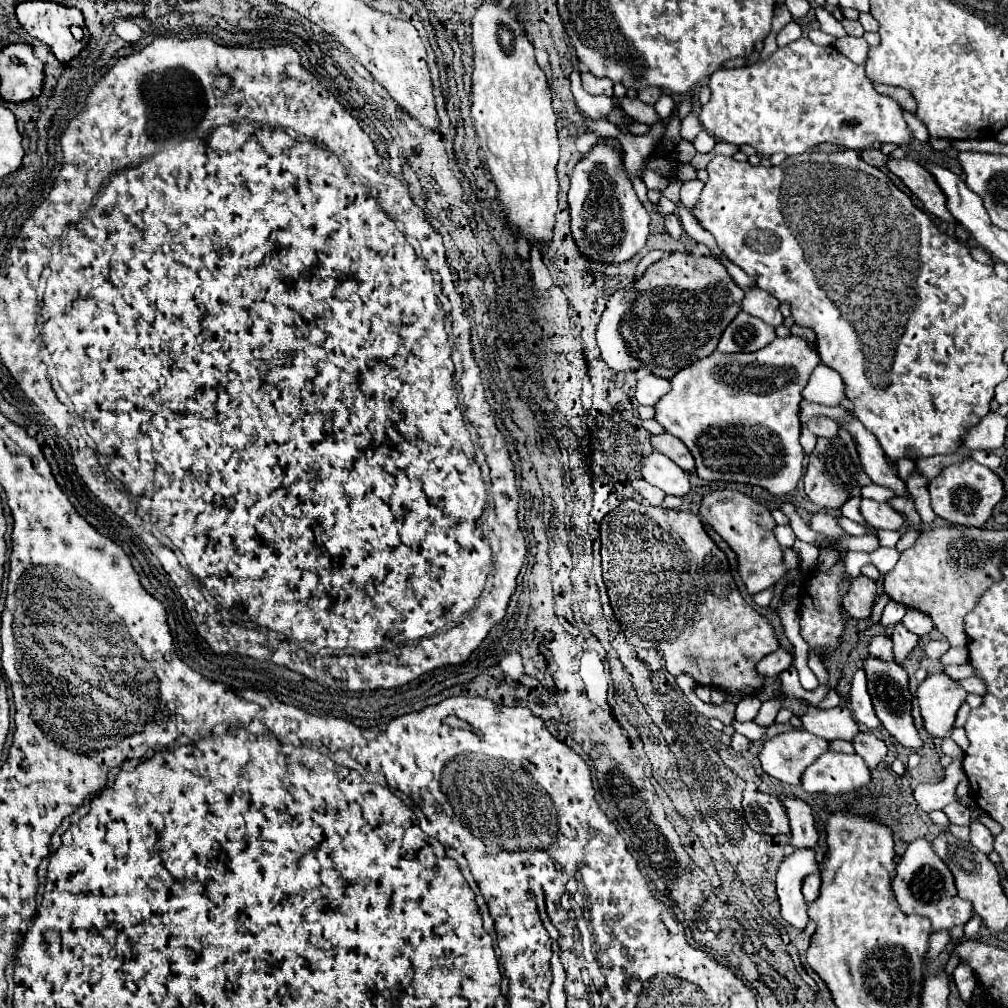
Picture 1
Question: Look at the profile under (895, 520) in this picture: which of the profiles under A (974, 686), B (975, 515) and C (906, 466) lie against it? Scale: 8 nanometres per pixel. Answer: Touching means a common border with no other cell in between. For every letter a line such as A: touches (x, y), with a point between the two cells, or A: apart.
A: apart
B: apart
C: apart

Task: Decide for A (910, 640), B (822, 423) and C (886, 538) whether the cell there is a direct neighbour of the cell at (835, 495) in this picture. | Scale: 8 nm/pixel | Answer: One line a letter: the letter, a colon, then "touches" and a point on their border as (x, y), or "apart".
A: apart
B: touches (830, 436)
C: apart

